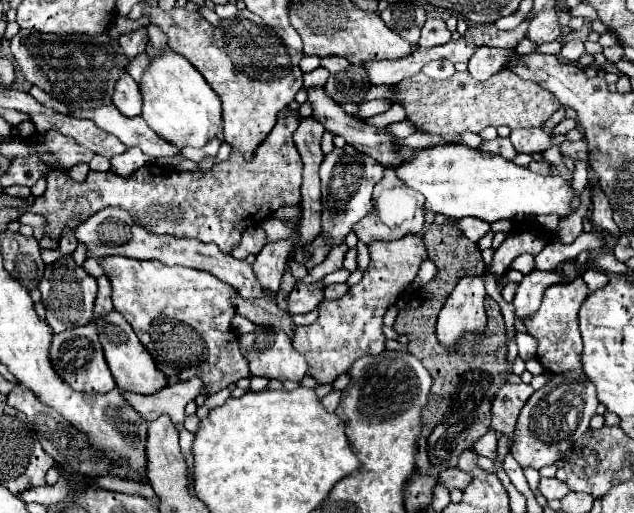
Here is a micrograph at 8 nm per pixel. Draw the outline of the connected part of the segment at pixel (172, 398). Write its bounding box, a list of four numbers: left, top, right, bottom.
[125,377,207,423]

